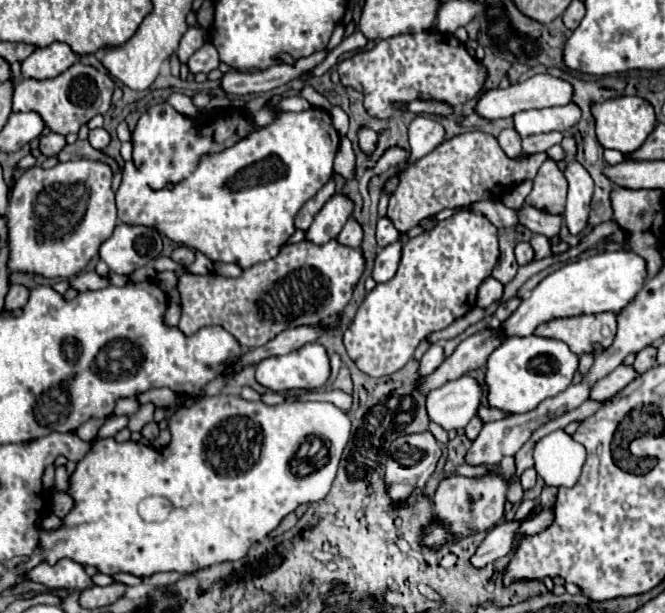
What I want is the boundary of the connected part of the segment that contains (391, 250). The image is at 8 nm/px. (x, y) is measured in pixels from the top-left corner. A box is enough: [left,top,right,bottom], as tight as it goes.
[372,240,402,282]

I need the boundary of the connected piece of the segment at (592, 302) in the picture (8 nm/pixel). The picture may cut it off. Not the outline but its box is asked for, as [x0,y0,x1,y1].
[498,250,646,338]

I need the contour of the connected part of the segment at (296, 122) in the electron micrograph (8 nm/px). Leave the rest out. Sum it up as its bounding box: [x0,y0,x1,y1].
[116,108,340,268]

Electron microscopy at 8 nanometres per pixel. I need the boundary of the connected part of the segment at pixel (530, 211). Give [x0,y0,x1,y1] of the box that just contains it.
[518,206,564,240]

